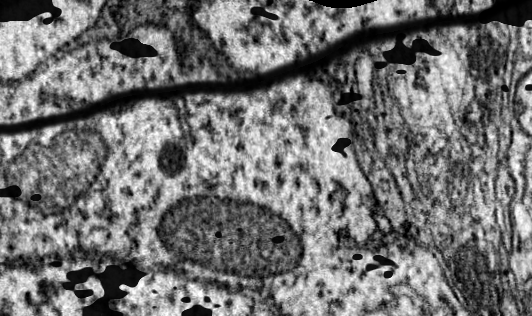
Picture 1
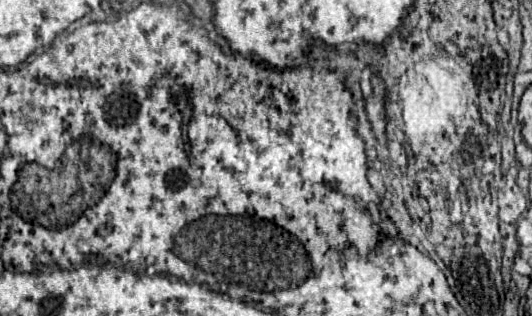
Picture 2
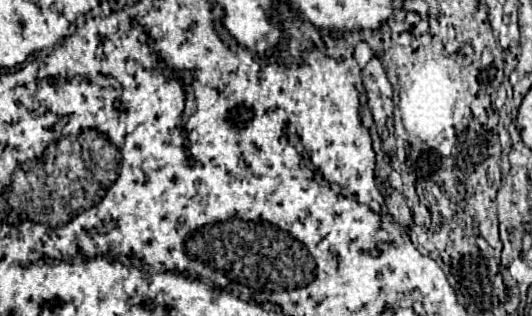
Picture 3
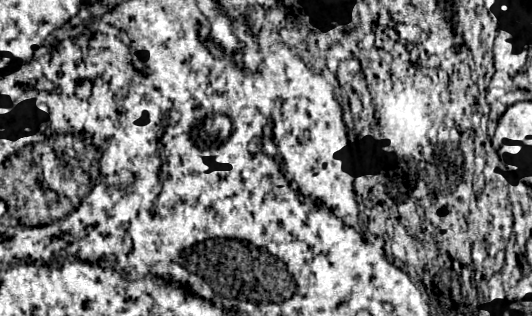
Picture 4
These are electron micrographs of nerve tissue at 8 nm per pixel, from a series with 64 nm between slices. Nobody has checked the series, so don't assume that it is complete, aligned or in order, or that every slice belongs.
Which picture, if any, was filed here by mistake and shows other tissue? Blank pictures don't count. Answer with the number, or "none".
none

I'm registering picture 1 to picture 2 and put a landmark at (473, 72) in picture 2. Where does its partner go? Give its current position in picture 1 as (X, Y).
(470, 58)

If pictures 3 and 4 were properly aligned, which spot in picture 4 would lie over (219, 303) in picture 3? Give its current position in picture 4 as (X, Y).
(192, 314)

